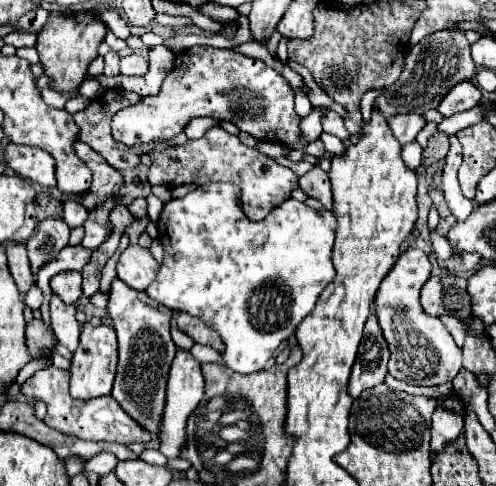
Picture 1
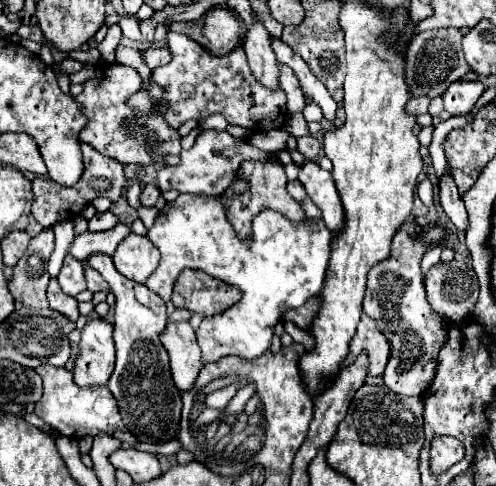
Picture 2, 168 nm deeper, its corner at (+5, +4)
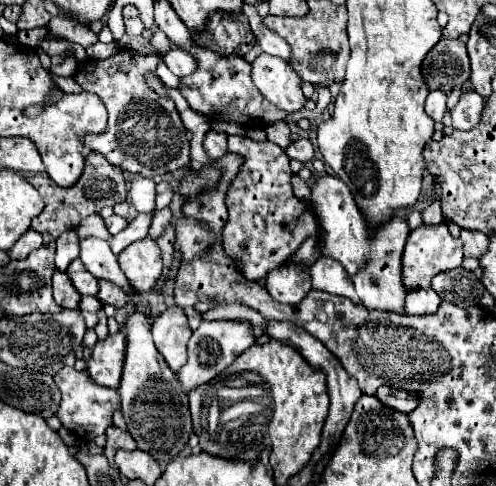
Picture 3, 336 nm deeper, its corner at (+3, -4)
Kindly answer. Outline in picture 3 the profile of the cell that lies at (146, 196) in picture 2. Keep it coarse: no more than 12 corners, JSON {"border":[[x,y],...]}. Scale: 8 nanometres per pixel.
{"border":[[168,182],[156,186],[156,210],[170,204],[174,190]]}

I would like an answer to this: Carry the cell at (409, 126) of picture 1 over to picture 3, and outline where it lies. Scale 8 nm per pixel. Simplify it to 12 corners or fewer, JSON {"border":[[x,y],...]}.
{"border":[[430,92],[426,114],[440,122],[446,112],[446,94]]}

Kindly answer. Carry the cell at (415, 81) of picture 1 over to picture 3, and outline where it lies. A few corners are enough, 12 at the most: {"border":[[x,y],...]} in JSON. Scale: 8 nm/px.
{"border":[[440,40],[422,62],[430,90],[470,78],[462,40]]}

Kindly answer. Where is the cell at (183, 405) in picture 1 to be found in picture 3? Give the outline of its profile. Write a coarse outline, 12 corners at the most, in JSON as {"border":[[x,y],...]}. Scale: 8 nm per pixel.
{"border":[[182,308],[156,316],[152,336],[172,372],[188,360],[192,336]]}

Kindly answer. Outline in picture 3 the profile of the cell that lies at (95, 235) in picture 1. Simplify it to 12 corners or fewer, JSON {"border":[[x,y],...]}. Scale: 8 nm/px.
{"border":[[112,214],[106,218],[110,234],[118,232],[128,224],[126,218]]}

